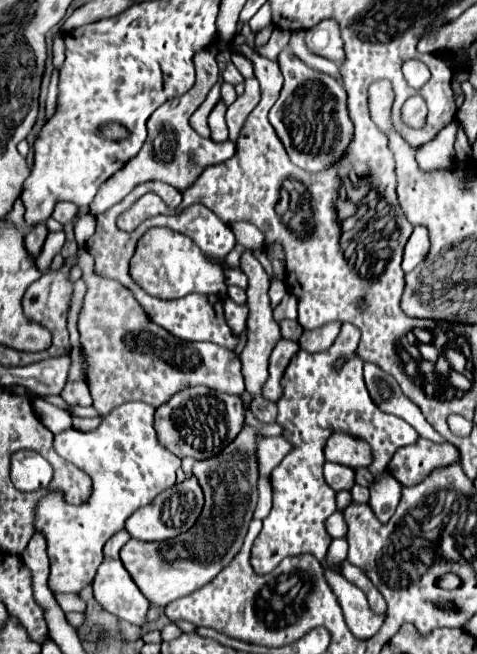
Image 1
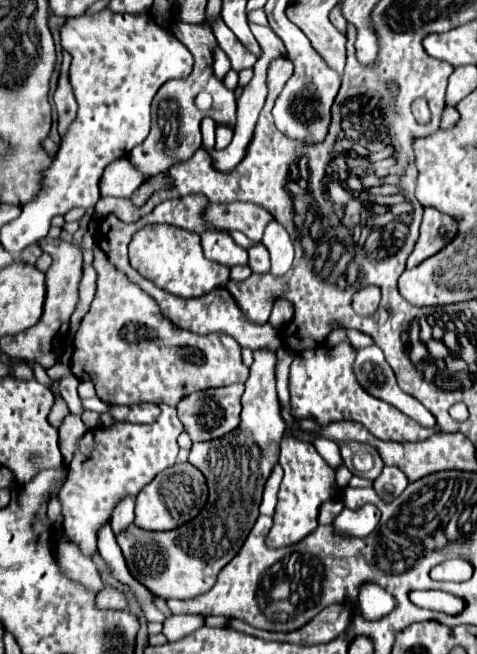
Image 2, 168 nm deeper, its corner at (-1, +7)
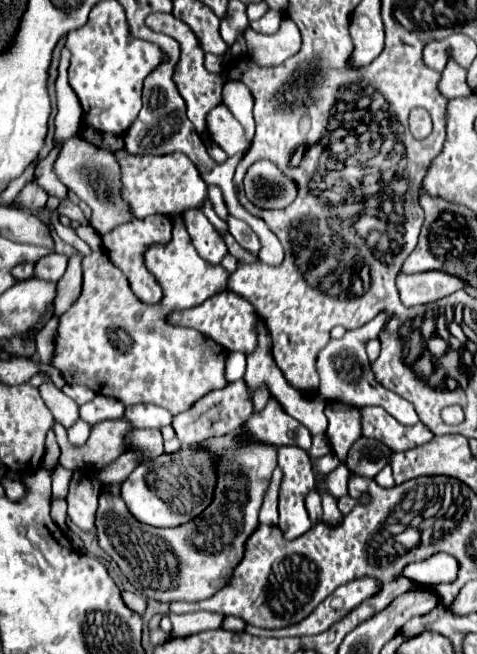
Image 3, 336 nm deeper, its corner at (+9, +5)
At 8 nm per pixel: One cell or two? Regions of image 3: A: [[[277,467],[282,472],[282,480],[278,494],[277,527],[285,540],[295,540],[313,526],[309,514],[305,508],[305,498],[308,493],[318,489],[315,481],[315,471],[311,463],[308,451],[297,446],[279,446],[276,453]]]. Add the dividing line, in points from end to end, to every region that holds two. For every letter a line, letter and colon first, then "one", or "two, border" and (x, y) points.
A: one

